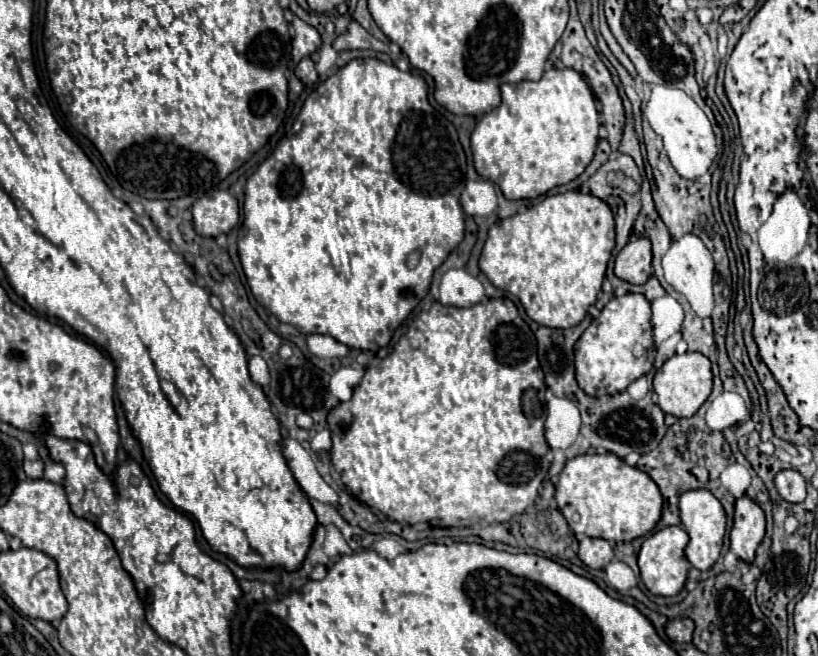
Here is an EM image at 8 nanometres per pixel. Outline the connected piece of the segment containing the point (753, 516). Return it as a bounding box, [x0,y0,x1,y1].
[731,496,765,562]

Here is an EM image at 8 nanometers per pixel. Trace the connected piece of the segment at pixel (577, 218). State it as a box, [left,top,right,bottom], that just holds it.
[479,190,615,328]

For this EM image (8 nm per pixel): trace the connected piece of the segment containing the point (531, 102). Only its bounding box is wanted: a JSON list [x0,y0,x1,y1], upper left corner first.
[471,68,599,200]

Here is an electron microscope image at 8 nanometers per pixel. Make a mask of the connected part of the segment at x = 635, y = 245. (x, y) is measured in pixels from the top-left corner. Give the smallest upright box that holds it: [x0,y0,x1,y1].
[615,238,651,284]

